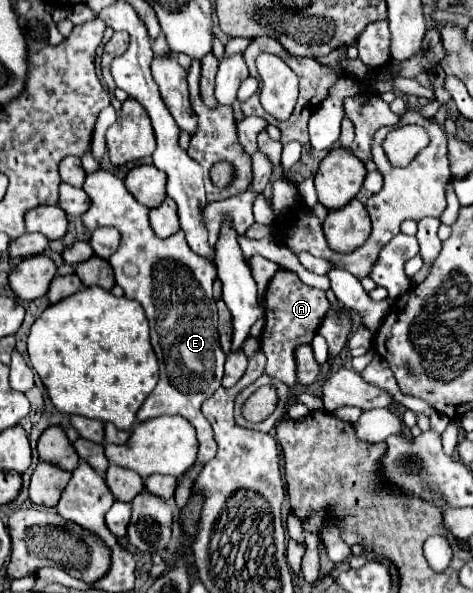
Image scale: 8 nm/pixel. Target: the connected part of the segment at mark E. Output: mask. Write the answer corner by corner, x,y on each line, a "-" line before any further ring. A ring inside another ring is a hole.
98,170
86,176
86,194
92,198
92,206
82,214
82,222
90,231
108,226
120,232
120,246
108,260
114,268
116,284
124,288
126,298
134,298
142,304
150,322
152,346
160,362
160,382
148,396
138,412
138,422
164,416
180,414
198,432
200,450
197,462
210,462
216,454
216,440
210,422
202,416
202,402
220,388
224,376
226,354
218,342
218,314
212,298
212,282
216,278
216,266
202,256
192,252
186,244
184,232
172,238
158,238
148,222
148,208
142,206
124,186
124,182
106,170
-
124,266
136,266
136,274
128,276

